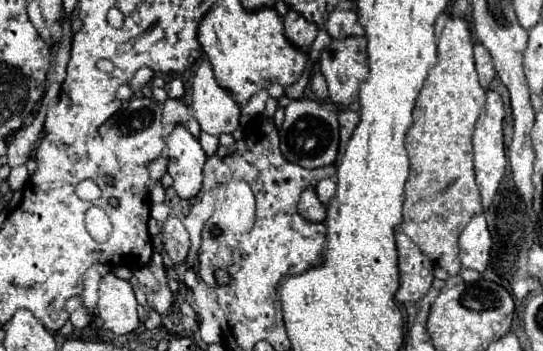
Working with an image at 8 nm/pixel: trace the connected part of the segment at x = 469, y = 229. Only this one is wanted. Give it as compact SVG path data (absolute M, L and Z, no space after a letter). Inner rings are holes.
M476 215L460 233L460 265L482 273L490 257L490 233L482 215Z

